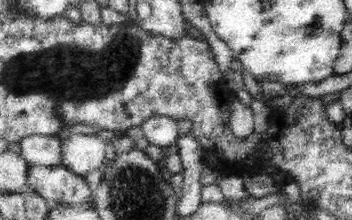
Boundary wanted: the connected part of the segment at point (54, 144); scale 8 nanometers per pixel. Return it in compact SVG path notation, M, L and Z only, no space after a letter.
M31 134L19 142L21 155L30 165L53 167L60 165L62 141L58 136Z

